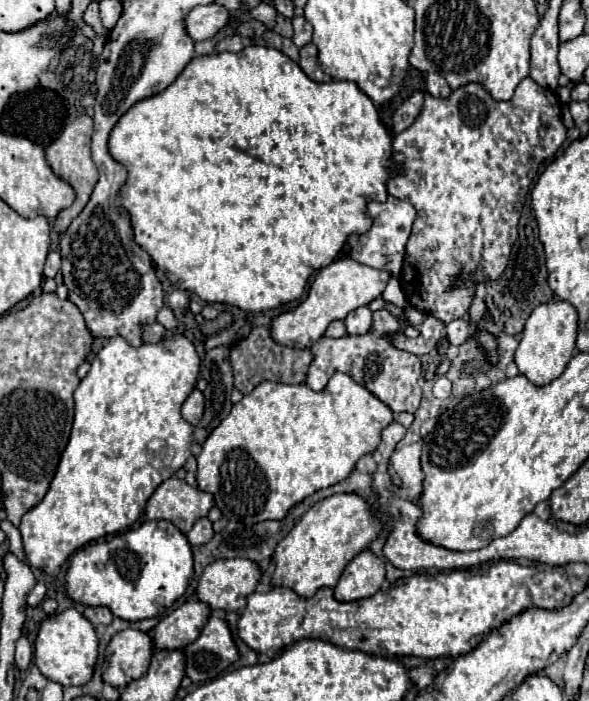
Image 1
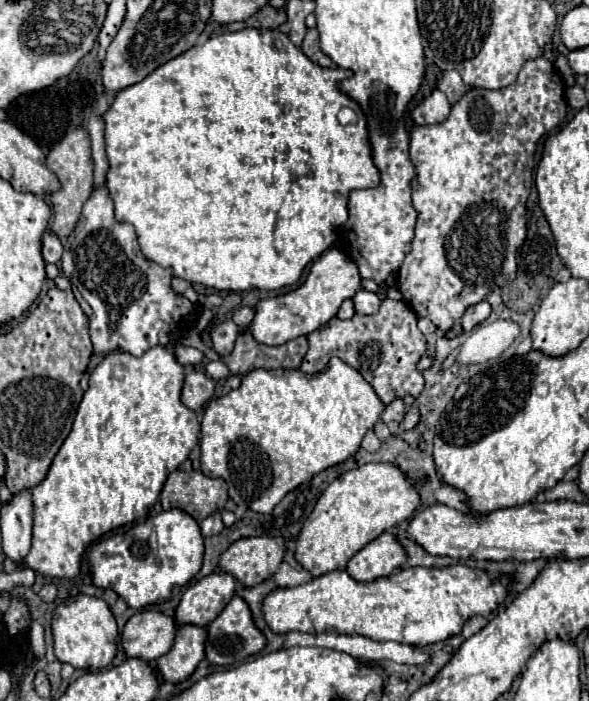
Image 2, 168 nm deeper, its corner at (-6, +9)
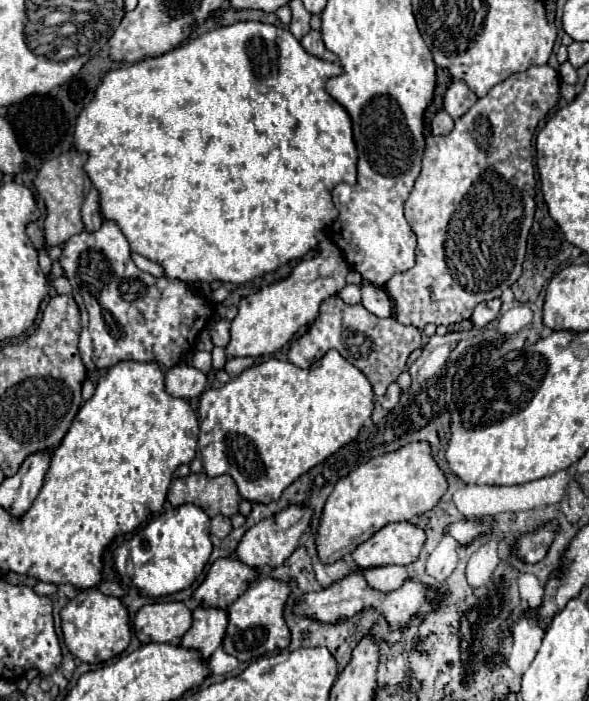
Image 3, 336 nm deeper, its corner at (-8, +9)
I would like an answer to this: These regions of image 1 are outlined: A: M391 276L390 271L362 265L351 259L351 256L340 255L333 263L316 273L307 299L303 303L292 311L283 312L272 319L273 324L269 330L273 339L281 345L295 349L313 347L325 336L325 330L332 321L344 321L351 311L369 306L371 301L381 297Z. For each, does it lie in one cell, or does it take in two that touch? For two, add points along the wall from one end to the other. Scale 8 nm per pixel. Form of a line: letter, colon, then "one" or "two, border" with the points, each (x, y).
A: one

